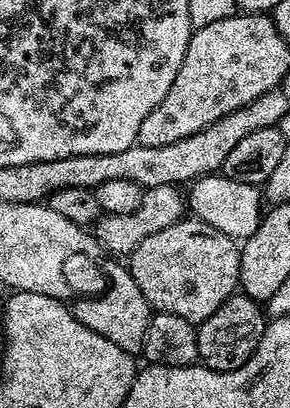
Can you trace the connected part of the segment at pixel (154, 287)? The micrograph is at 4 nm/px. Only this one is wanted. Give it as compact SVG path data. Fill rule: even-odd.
M183 218L165 230L144 238L128 257L128 267L140 294L154 312L180 314L196 326L201 324L239 287L239 245L228 234L220 234L202 220Z

